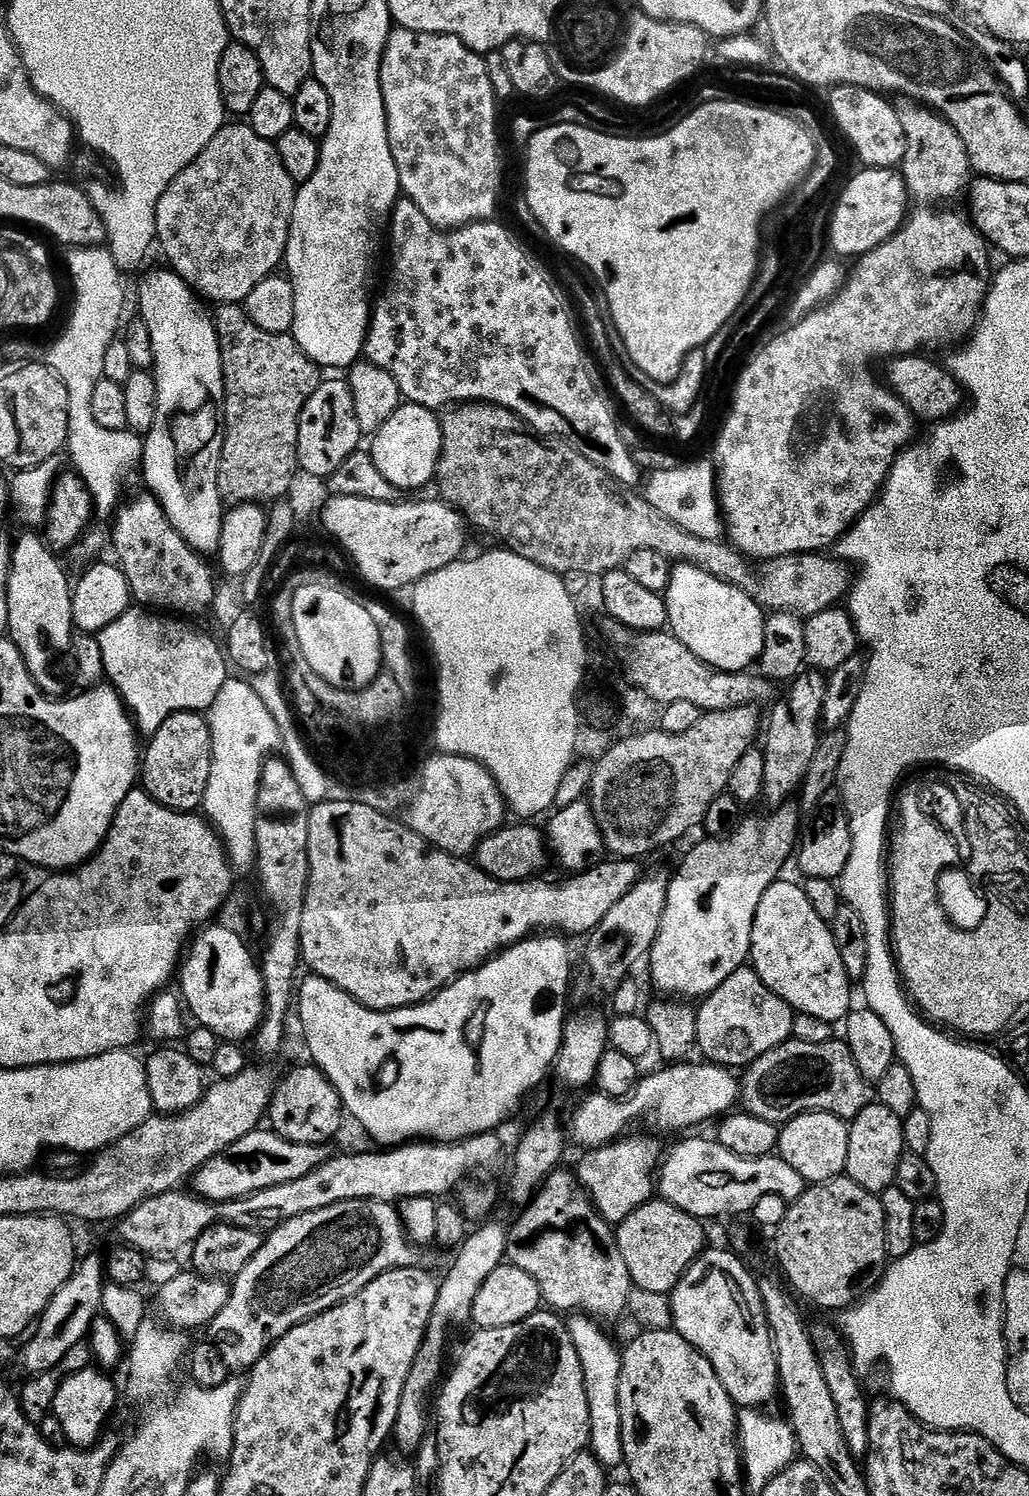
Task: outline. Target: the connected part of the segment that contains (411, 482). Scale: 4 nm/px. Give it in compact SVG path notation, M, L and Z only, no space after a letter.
M401 403L400 408L390 414L390 422L371 437L370 444L374 466L382 470L382 478L386 478L386 482L401 490L424 488L435 481L436 467L442 454L440 416L421 404Z

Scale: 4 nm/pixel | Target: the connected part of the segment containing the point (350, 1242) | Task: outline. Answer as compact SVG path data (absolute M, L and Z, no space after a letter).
M351 1200L350 1202L338 1202L334 1206L326 1206L322 1210L314 1210L310 1214L302 1214L298 1218L290 1218L290 1222L280 1224L277 1228L273 1228L271 1232L264 1236L264 1245L258 1250L258 1254L254 1254L254 1258L250 1258L250 1262L240 1271L231 1281L232 1293L230 1294L230 1302L226 1302L226 1306L218 1314L218 1318L214 1318L214 1322L209 1324L206 1329L208 1340L204 1340L200 1345L193 1347L190 1352L190 1364L192 1360L192 1377L195 1383L202 1388L217 1388L222 1386L226 1381L233 1379L234 1374L247 1373L256 1365L264 1353L281 1340L291 1328L297 1328L300 1324L314 1319L315 1316L322 1315L326 1310L336 1307L343 1300L348 1300L354 1294L361 1292L367 1284L374 1278L381 1276L383 1272L389 1272L395 1268L411 1268L417 1263L416 1252L417 1245L409 1240L404 1223L400 1220L400 1213L395 1203L386 1200Z

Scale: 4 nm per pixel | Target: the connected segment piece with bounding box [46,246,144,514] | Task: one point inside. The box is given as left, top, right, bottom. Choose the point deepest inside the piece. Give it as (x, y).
(103, 458)

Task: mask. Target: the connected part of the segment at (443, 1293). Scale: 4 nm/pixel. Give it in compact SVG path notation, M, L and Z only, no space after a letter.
M493 1222L481 1223L479 1227L477 1227L480 1229L478 1229L477 1232L475 1229L475 1231L467 1236L464 1243L455 1249L453 1256L456 1257L452 1260L452 1269L445 1274L444 1280L442 1276L442 1279L439 1281L434 1310L428 1323L428 1332L424 1335L422 1346L414 1358L414 1366L410 1366L410 1374L406 1378L406 1386L402 1390L402 1402L398 1406L396 1425L392 1427L391 1439L394 1441L394 1444L396 1440L397 1446L404 1452L413 1452L413 1454L416 1454L425 1447L424 1435L426 1435L427 1432L429 1435L430 1432L430 1424L428 1428L428 1395L431 1394L432 1387L434 1387L434 1392L434 1389L446 1372L443 1366L444 1351L448 1348L448 1331L450 1331L451 1328L460 1328L464 1323L467 1325L469 1321L471 1321L472 1311L474 1310L474 1298L478 1296L478 1290L482 1290L486 1278L490 1278L490 1274L494 1274L494 1270L498 1270L505 1263L508 1255L508 1228L505 1227L505 1225L502 1226L492 1223Z

